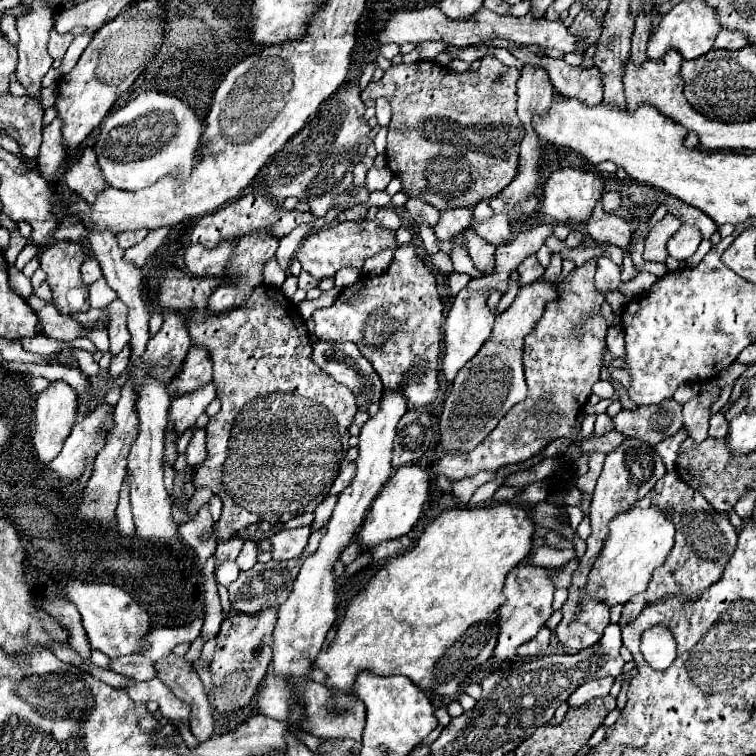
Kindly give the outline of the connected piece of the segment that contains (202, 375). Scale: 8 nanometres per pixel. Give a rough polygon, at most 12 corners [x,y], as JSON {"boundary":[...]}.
{"boundary":[[191,347],[169,397],[187,395],[211,383],[205,349]]}

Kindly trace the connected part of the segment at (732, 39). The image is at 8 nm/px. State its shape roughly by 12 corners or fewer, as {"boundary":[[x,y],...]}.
{"boundary":[[723,29],[713,49],[739,49],[747,35]]}

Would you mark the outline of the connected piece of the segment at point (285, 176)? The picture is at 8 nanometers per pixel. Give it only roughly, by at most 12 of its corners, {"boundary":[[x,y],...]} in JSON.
{"boundary":[[341,85],[267,165],[315,217],[349,189],[371,127]]}

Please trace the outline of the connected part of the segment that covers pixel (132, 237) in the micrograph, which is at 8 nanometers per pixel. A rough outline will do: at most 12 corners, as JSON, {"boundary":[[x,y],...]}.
{"boundary":[[123,231],[117,235],[121,249],[137,245],[147,235],[143,231]]}

